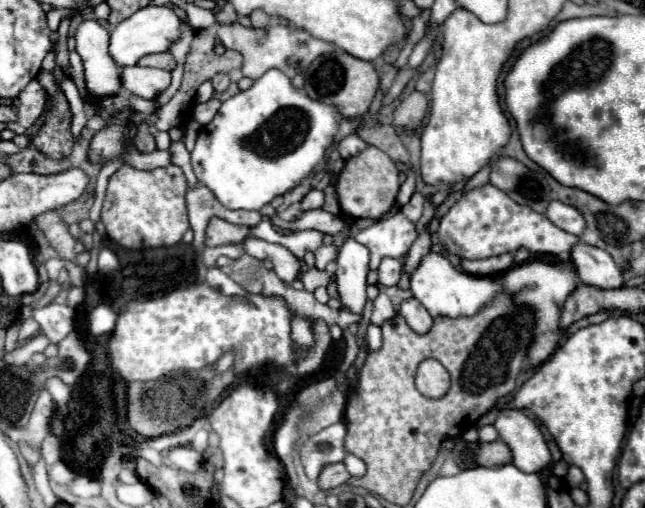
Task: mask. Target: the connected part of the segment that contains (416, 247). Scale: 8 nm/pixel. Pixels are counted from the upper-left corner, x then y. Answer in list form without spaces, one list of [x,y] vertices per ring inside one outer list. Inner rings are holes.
[[[424,227],[424,231],[418,233],[418,239],[414,241],[414,245],[408,251],[408,261],[406,261],[406,271],[408,273],[412,273],[418,267],[420,259],[430,251],[430,245],[432,245],[430,237],[432,237],[432,233],[428,231],[428,227]]]

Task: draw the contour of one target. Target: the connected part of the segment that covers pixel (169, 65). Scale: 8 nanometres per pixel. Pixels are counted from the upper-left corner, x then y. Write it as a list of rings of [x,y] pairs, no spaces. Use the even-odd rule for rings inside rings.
[[[154,53],[154,55],[148,55],[148,57],[142,57],[138,63],[144,67],[148,61],[150,67],[160,67],[160,69],[166,69],[166,71],[172,71],[176,67],[176,61],[170,53]]]

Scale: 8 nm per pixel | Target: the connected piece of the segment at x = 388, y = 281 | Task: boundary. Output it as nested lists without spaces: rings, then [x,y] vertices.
[[[386,257],[378,267],[378,283],[380,285],[398,285],[402,263],[396,259]]]

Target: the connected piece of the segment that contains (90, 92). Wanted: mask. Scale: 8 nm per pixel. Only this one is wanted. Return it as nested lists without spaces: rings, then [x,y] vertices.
[[[96,19],[82,21],[74,33],[76,53],[82,57],[86,73],[84,95],[88,95],[90,101],[116,95],[122,87],[122,67],[118,67],[108,55],[108,37],[106,27],[102,27]]]

